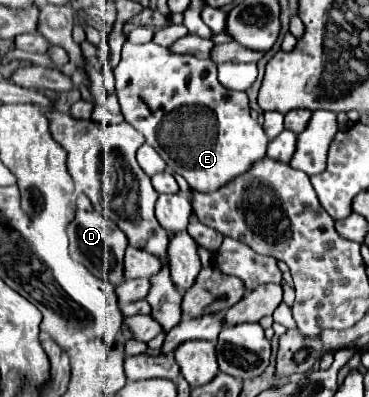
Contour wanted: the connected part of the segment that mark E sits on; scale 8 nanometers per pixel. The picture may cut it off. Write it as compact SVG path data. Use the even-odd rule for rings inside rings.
M125 42L121 50L121 62L113 72L125 122L139 130L147 144L153 146L167 162L167 168L181 174L193 190L211 194L237 174L249 170L255 160L265 156L269 138L265 136L261 124L251 118L247 94L223 88L217 80L217 64L213 60L201 60L189 54L173 54L169 48L163 48L155 42L143 46Z

